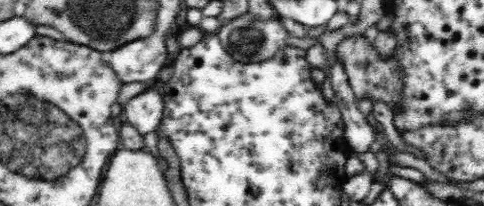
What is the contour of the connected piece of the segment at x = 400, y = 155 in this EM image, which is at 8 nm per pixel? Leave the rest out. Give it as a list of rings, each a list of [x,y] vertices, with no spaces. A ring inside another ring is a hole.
[[[373,114],[369,115],[366,119],[368,124],[372,126],[375,134],[375,141],[381,141],[382,150],[384,150],[387,154],[388,161],[396,166],[400,167],[408,167],[408,168],[416,168],[416,170],[420,170],[422,174],[424,174],[424,178],[430,182],[439,182],[439,183],[448,183],[448,179],[442,175],[442,173],[438,173],[430,167],[430,165],[423,159],[418,158],[414,153],[404,152],[397,149],[389,139],[385,136],[383,132],[378,130],[377,120],[374,119]]]

